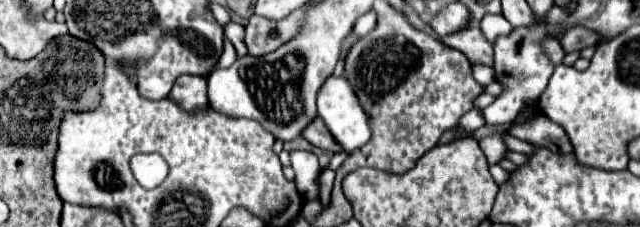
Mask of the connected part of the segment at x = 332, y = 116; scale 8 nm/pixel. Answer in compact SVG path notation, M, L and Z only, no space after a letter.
M327 77L327 81L321 85L317 93L317 113L335 137L335 141L347 153L355 151L357 147L363 147L371 137L371 131L367 127L367 115L363 113L359 101L355 101L355 91L351 91L351 85L347 85L345 77Z

